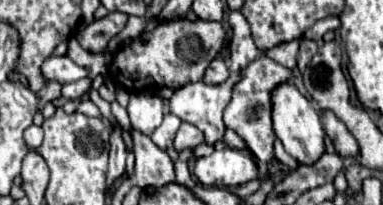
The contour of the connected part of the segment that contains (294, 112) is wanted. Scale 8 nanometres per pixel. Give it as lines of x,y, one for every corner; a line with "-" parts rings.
281,82
271,92
271,116
273,116
273,130
277,138
283,142
285,150
301,164
313,164
317,156
325,152
325,132
321,126
321,116
315,104
311,104
291,82

